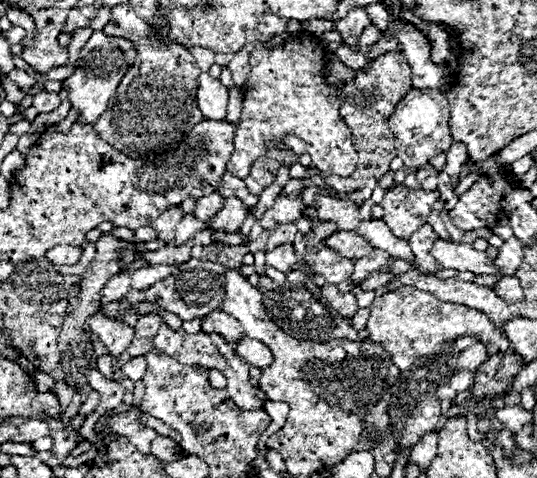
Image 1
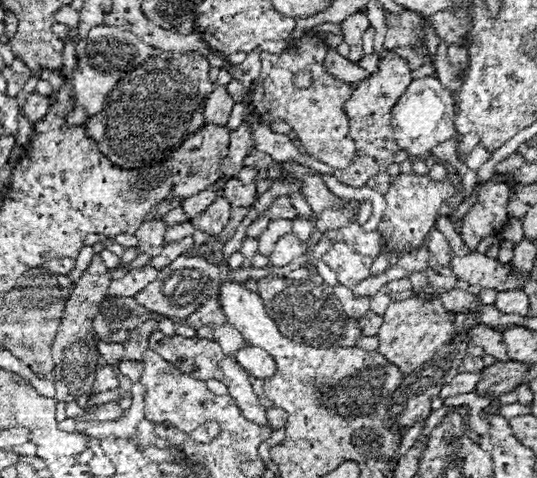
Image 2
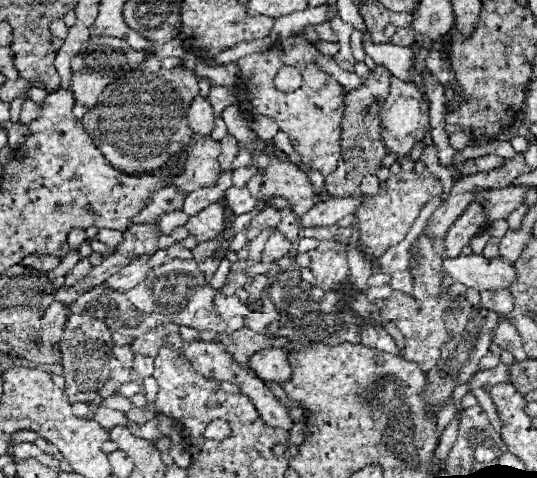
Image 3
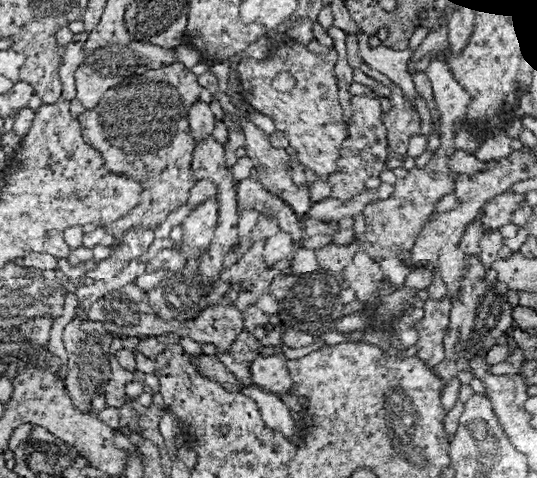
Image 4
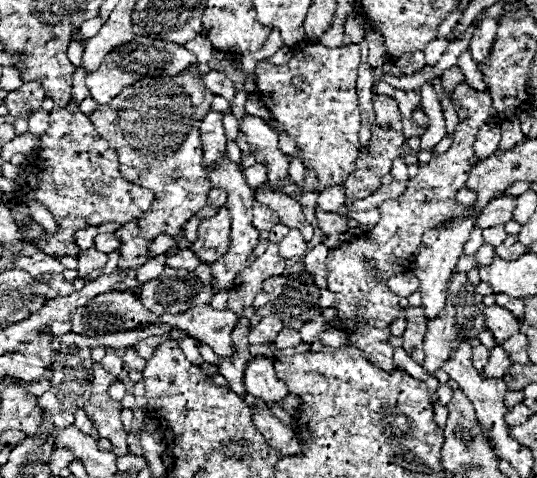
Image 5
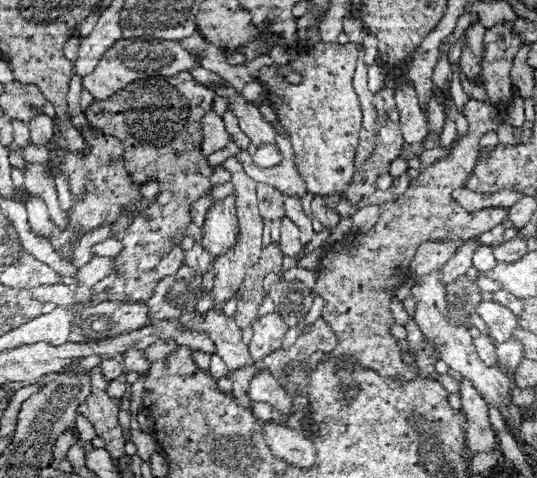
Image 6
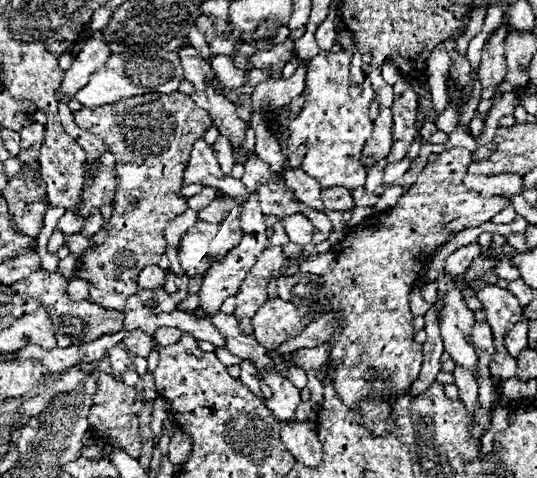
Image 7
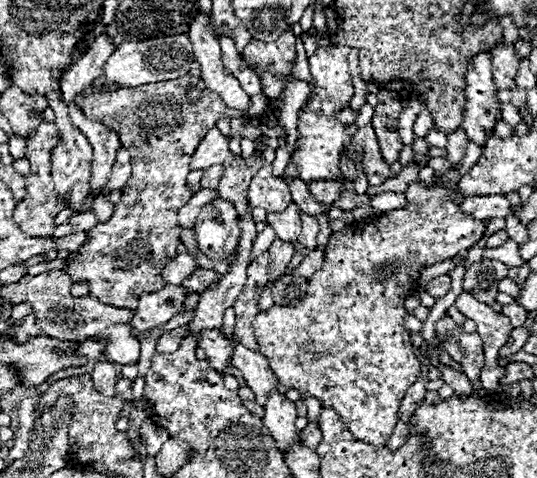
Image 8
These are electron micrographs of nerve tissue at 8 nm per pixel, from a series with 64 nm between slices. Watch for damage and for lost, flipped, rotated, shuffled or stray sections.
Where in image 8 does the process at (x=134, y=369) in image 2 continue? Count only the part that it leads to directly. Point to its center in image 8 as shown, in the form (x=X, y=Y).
(x=123, y=349)

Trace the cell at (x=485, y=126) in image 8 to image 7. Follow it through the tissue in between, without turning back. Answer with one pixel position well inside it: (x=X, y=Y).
(x=493, y=67)

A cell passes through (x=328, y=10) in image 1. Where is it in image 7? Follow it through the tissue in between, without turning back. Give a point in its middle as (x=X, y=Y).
(x=263, y=13)

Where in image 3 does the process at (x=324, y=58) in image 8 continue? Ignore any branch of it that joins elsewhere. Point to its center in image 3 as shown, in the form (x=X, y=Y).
(x=311, y=116)

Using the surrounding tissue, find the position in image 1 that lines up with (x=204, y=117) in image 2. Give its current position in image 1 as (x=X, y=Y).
(x=202, y=118)

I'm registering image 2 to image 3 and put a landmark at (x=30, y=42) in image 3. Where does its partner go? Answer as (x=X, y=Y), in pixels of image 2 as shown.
(x=36, y=30)

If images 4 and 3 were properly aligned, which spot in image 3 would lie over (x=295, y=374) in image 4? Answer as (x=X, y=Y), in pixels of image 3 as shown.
(x=297, y=373)

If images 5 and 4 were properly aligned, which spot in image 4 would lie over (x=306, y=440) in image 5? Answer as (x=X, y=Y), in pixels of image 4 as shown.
(x=315, y=439)

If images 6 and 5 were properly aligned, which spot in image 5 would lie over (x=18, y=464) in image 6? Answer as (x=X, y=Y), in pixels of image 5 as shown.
(x=22, y=474)

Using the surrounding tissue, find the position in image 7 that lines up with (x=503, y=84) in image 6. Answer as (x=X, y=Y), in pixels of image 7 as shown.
(x=522, y=76)

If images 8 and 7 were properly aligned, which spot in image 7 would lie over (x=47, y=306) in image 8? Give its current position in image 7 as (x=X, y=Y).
(x=48, y=310)

